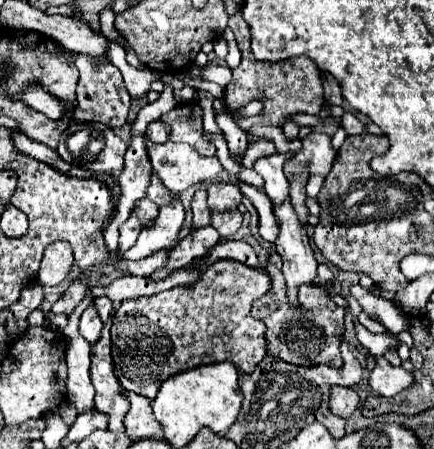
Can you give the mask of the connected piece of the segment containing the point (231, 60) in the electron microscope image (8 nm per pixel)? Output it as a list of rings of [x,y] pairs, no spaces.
[[[227,27],[224,33],[225,34],[223,34],[223,37],[227,41],[229,49],[228,55],[225,60],[227,66],[232,69],[240,64],[241,52],[238,48],[233,31]]]

